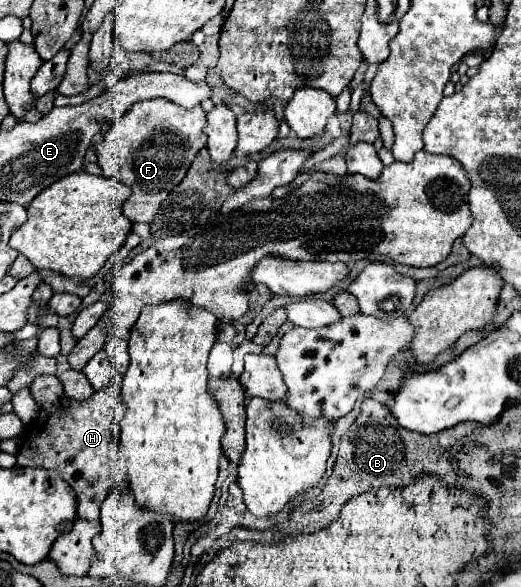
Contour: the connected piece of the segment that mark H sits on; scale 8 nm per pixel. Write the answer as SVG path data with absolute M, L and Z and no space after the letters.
M38 375L30 385L30 393L38 403L38 417L30 425L26 425L20 437L20 449L16 453L18 465L54 471L62 481L66 481L74 489L78 497L78 517L90 521L100 519L100 505L108 491L114 487L114 469L120 453L120 421L124 415L120 381L108 383L86 401L72 401L70 397L64 395L64 389L54 375Z

